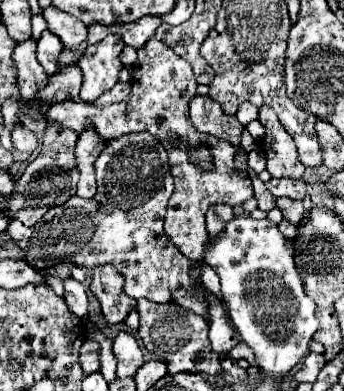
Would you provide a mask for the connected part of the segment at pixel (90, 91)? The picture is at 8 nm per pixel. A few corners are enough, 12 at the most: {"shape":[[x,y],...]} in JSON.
{"shape":[[118,33],[86,47],[82,101],[114,87],[122,69]]}

